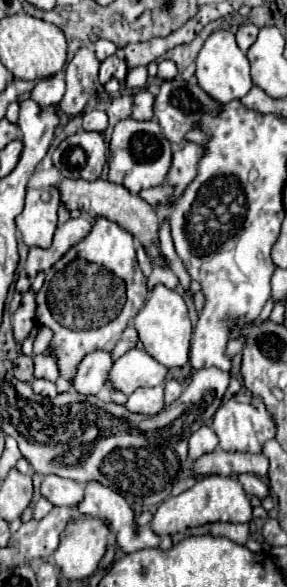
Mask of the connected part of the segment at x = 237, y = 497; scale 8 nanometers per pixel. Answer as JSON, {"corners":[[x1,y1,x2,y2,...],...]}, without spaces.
{"corners":[[206,475,196,481,196,485,176,497,168,497,152,519,152,531,156,535,174,535,184,531,186,527,198,527,216,521,228,523,248,523,252,519,252,505,248,495,244,493,242,485,234,477,220,477,220,475]]}

